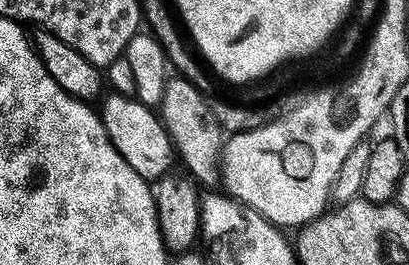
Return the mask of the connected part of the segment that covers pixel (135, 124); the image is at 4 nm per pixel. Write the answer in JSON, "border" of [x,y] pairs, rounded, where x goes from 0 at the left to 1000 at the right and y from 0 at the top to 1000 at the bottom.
{"border":[[[286,351],[262,355],[247,389],[249,468],[293,592],[303,592],[303,608],[359,683],[384,683],[408,657],[418,642],[416,611],[428,611],[430,574],[389,423],[335,366]]]}

